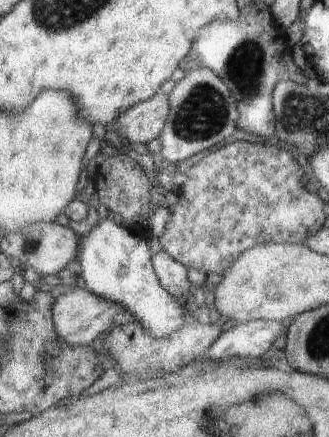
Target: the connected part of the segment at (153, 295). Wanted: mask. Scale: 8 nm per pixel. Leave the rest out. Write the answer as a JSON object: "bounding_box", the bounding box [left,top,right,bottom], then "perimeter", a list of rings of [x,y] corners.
{"bounding_box":[78,216,185,336],"perimeter":[[[112,216],[99,220],[79,242],[78,262],[81,265],[80,283],[95,296],[107,298],[126,311],[126,320],[139,322],[153,336],[171,336],[185,324],[185,311],[177,298],[161,286],[146,240],[137,238],[125,226],[119,226]]]}

